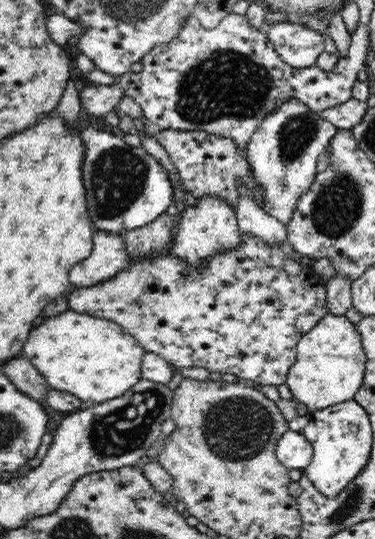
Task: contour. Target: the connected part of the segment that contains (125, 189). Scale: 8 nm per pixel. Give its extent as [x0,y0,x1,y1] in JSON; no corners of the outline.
[79,118,173,234]

